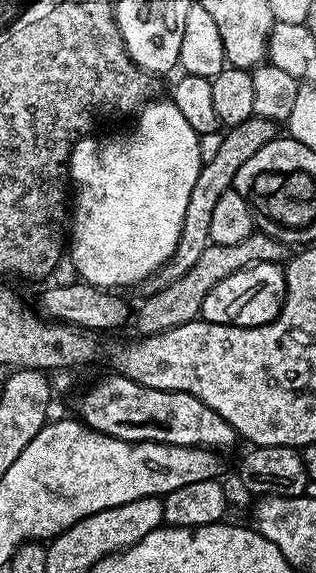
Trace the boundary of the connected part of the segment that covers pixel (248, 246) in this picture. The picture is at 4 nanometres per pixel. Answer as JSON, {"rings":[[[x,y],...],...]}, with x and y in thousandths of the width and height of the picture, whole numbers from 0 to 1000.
{"rings":[[[804,405],[753,426],[658,429],[652,440],[639,440],[633,452],[614,459],[614,468],[589,475],[589,482],[570,482],[563,489],[551,489],[551,496],[525,496],[525,503],[472,513],[453,522],[456,529],[446,531],[443,543],[434,548],[427,543],[424,548],[424,569],[430,562],[434,576],[427,581],[443,586],[509,583],[538,572],[563,572],[576,565],[623,560],[633,555],[639,524],[652,524],[665,503],[677,503],[690,489],[715,489],[715,482],[741,482],[741,475],[804,461],[896,459],[915,443],[915,431],[832,405]]]}

